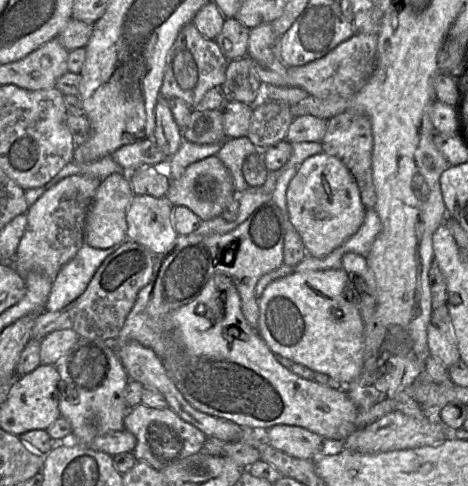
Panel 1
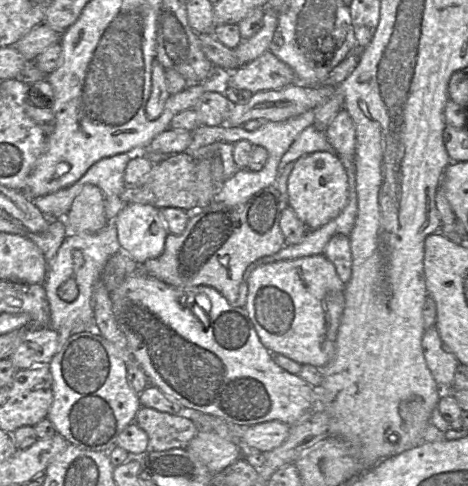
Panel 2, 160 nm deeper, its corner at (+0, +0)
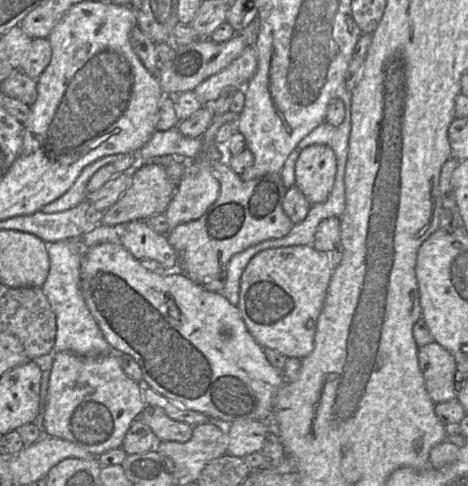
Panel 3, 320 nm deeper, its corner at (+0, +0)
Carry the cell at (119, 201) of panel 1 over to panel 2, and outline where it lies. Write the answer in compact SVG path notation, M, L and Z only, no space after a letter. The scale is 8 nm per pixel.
M92 184L84 185L67 215L57 220L63 220L67 236L93 234L102 230L109 221L105 215L101 189Z

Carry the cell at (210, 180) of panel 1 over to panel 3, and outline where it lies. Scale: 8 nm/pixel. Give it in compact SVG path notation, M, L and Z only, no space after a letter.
M144 164L137 170L132 170L131 184L118 201L105 210L101 224L116 226L128 224L136 220L145 221L149 217L166 211L172 201L176 187L169 180L166 169L160 164Z

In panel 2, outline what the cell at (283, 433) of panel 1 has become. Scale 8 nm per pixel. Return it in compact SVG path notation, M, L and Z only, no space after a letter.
M269 421L248 426L242 443L249 449L267 453L279 447L288 437L290 425L281 421Z

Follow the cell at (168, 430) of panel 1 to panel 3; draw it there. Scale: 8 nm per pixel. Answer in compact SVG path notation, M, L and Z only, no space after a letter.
M147 405L140 418L151 428L159 441L188 442L193 435L193 427L182 421L171 419L159 406Z

